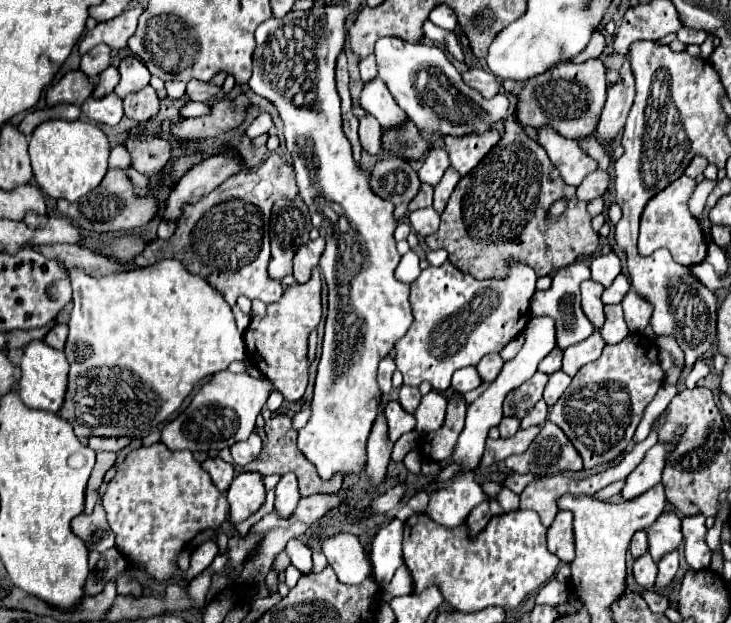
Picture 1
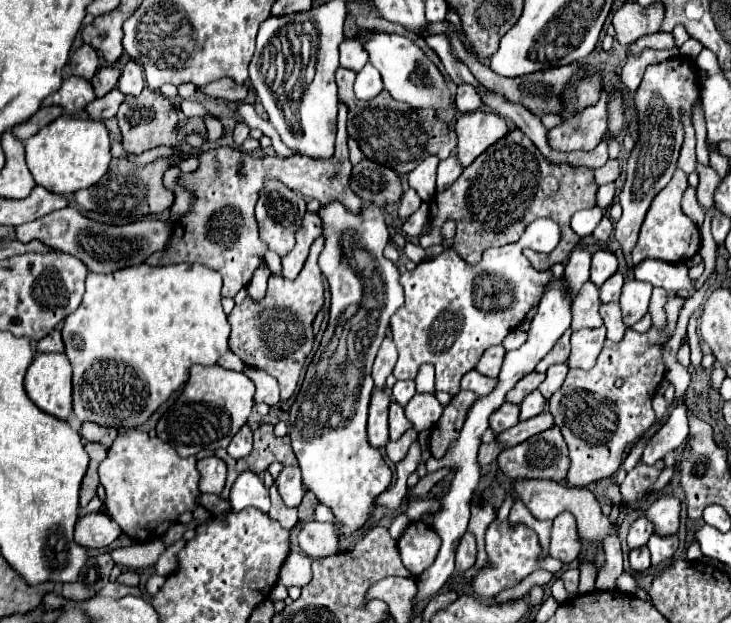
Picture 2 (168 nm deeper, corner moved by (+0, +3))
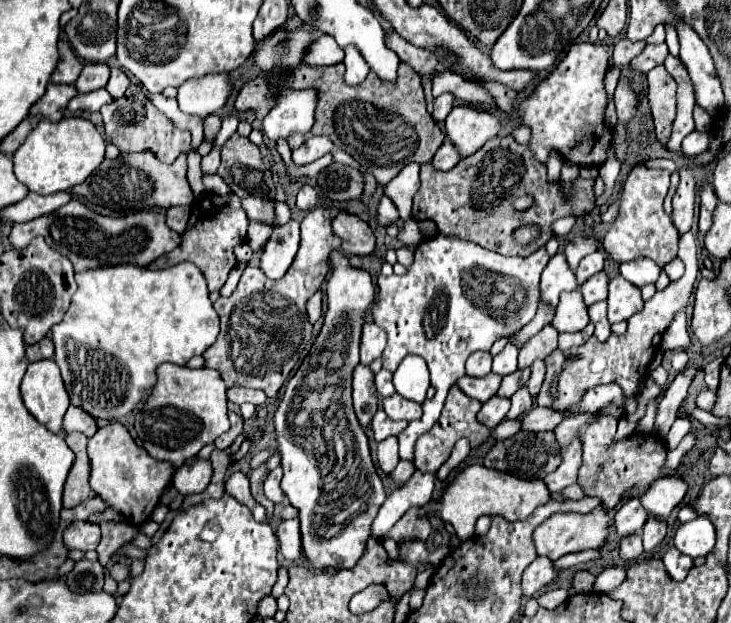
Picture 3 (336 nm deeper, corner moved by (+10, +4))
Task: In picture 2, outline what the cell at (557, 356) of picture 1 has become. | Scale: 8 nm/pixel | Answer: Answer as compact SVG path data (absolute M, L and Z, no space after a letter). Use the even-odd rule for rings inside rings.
M566 331L560 337L560 341L552 347L552 351L536 365L536 371L538 373L546 373L548 367L558 365L558 363L566 363L568 361L568 355L570 355L570 331Z

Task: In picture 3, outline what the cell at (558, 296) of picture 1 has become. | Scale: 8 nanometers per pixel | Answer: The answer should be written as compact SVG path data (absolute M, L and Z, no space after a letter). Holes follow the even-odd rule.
M584 236L584 238L576 238L576 240L568 242L566 248L564 248L564 254L566 254L566 258L568 258L570 268L576 270L578 262L580 262L584 256L588 256L588 254L592 254L592 252L598 250L598 244L600 244L600 242L598 242L598 238L594 238L594 236Z

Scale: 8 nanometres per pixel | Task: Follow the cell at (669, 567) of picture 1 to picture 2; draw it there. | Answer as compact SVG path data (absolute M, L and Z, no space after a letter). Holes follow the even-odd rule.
M652 535L650 541L648 541L648 549L652 553L652 567L656 567L658 563L670 559L676 553L676 549L678 549L678 537L676 535L670 535L670 537Z

